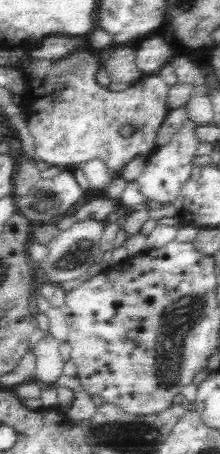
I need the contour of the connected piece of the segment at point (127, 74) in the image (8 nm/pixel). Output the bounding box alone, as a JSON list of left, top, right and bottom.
[103,45,144,84]

